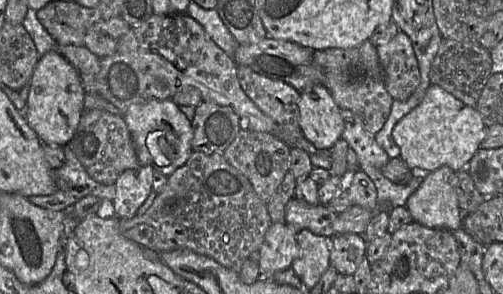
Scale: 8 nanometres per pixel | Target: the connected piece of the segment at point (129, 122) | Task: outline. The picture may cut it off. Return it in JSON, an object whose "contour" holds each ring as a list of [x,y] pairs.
{"contour":[[[150,99],[142,103],[133,104],[124,112],[123,118],[130,132],[141,165],[151,166],[155,172],[166,176],[171,175],[176,169],[187,162],[193,152],[193,128],[191,122],[171,99]]]}

